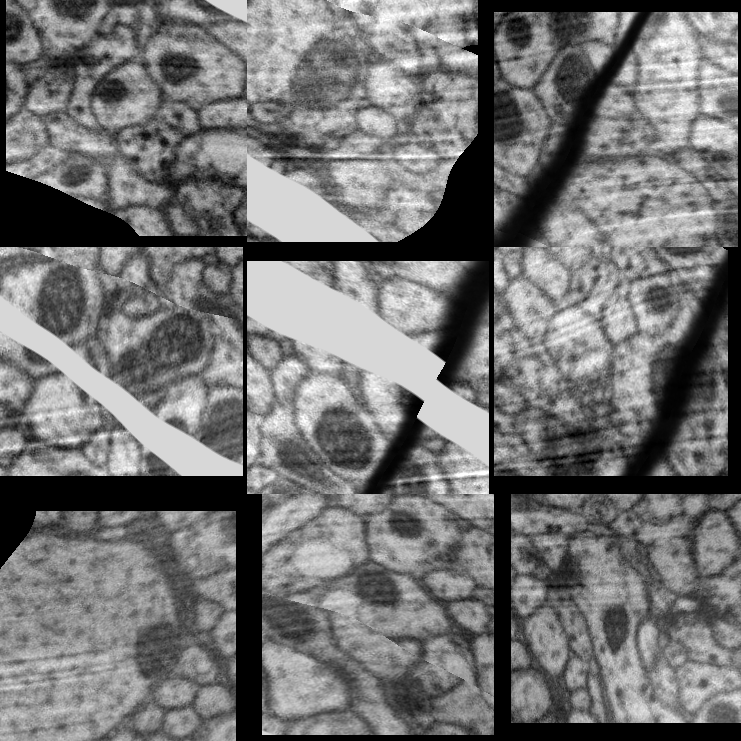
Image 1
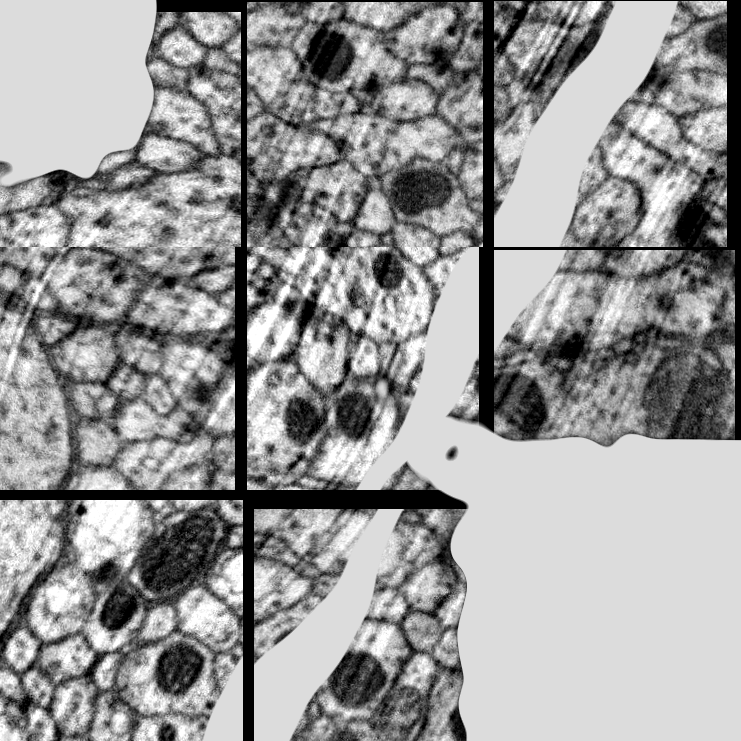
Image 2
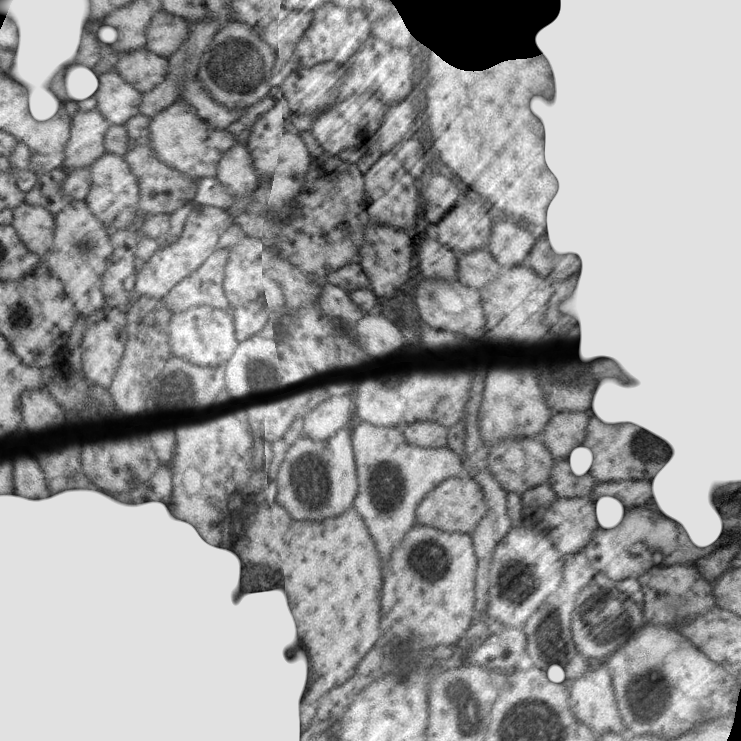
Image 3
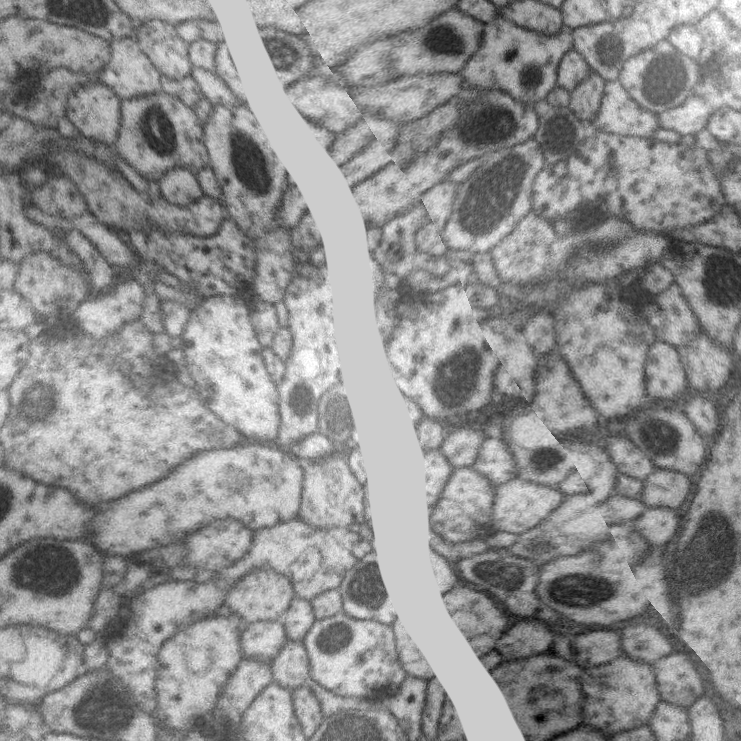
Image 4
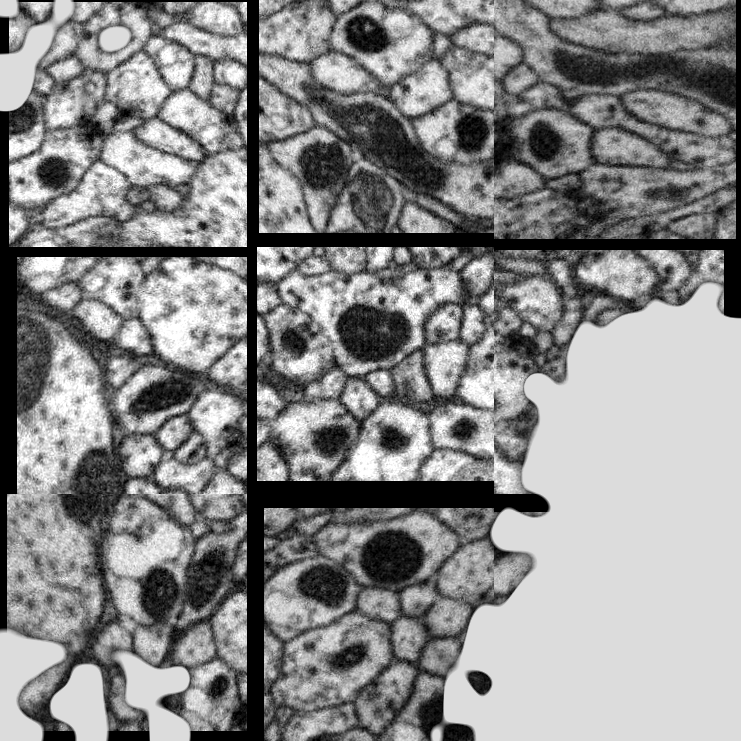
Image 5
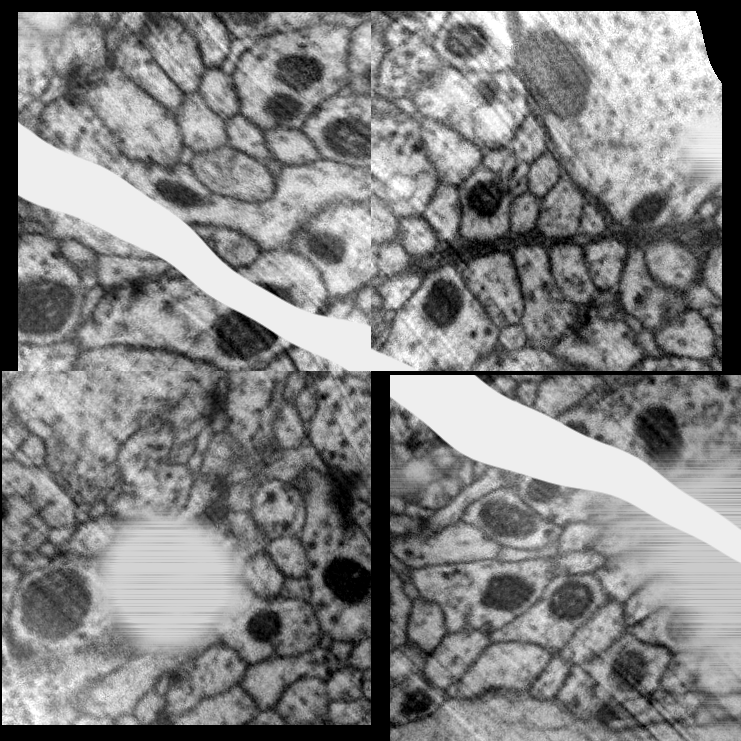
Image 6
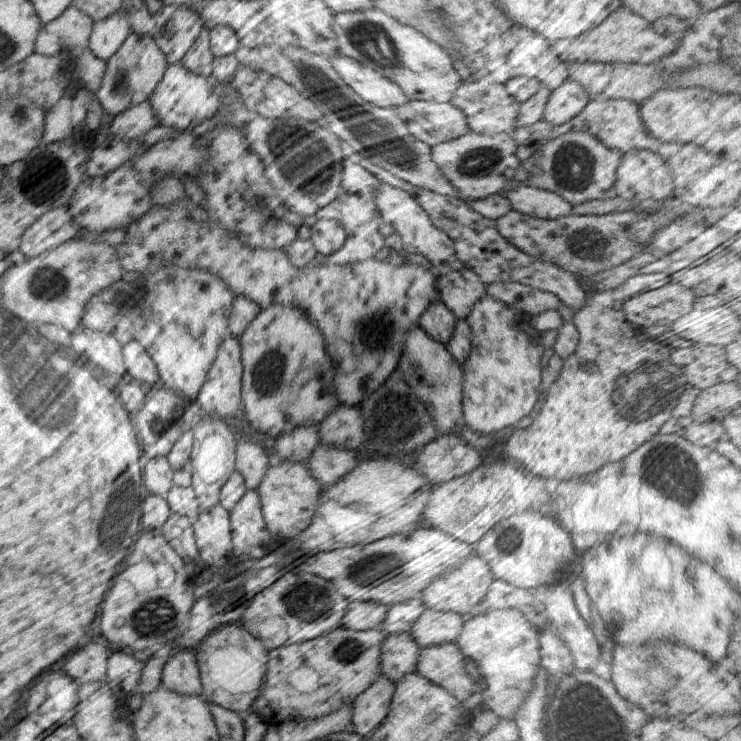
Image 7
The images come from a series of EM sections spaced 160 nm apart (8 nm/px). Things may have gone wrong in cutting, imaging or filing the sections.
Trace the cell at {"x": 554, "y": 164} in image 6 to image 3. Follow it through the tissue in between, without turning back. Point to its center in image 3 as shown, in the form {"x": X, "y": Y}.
{"x": 510, "y": 242}

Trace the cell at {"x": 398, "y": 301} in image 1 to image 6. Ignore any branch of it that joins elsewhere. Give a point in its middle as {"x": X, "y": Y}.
{"x": 236, "y": 173}

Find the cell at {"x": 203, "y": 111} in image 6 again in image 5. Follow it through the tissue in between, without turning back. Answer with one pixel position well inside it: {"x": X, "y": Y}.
{"x": 447, "y": 619}

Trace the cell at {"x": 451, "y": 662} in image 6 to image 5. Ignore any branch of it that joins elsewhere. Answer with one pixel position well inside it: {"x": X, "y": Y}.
{"x": 342, "y": 75}

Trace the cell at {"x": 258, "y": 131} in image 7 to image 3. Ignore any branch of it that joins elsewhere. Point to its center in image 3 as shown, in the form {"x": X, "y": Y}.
{"x": 199, "y": 239}

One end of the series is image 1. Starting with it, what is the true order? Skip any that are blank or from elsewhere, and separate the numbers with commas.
1, 3, 2, 5, 7, 4, 6

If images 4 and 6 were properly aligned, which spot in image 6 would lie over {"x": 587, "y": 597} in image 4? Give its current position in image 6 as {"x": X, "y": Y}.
{"x": 474, "y": 35}

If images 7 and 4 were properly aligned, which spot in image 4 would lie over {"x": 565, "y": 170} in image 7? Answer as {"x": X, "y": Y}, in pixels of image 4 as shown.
{"x": 159, "y": 126}

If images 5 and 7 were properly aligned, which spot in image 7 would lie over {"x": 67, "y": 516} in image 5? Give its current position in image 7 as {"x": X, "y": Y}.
{"x": 101, "y": 531}

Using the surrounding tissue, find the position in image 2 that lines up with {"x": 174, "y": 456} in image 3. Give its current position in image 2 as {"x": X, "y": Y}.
{"x": 585, "y": 266}

